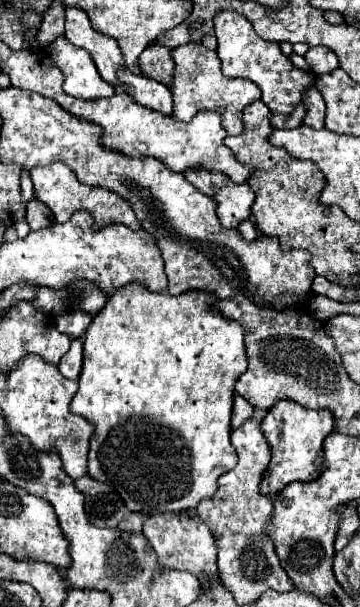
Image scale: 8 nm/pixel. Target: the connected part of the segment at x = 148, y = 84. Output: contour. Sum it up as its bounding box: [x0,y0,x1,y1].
[117,67,171,115]

